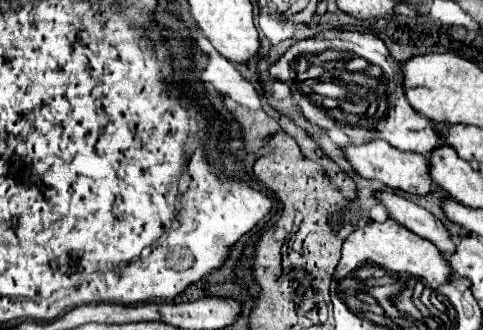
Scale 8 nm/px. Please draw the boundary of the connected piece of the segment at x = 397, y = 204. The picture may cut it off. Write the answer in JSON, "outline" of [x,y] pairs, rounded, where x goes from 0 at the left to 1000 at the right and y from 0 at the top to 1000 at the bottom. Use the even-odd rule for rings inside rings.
{"outline":[[[783,585],[778,597],[791,609],[795,627],[803,627],[816,670],[832,676],[841,694],[870,712],[874,724],[894,730],[915,767],[940,767],[944,736],[936,730],[936,712],[890,639],[820,585]]]}

